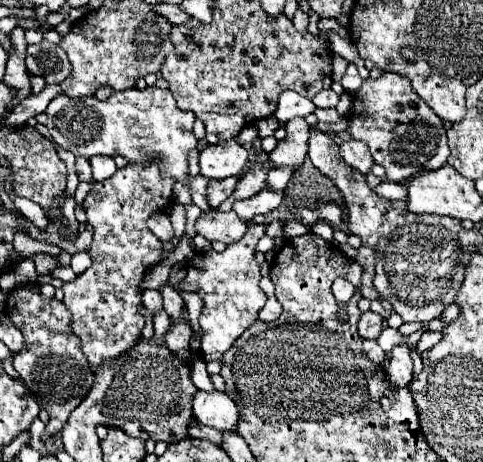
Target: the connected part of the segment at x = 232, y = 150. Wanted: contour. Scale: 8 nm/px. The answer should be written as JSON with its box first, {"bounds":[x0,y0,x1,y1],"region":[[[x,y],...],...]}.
{"bounds":[199,140,247,180],"region":[[[235,140],[207,146],[199,154],[199,174],[207,180],[223,180],[227,176],[241,176],[247,168],[247,150]]]}

